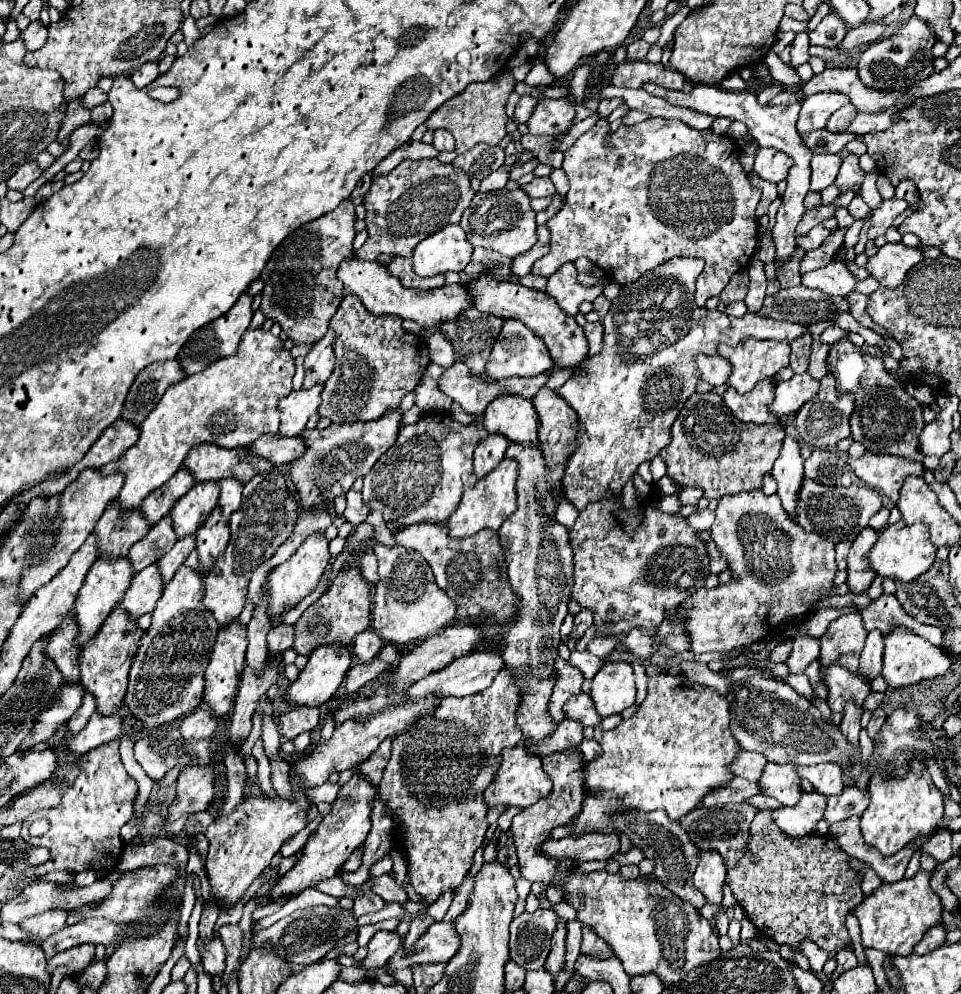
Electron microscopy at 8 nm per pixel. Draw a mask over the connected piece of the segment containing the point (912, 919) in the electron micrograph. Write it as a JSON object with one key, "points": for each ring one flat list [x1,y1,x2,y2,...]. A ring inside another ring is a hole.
{"points":[[920,870,914,878,898,880,894,884,882,884,854,910,862,928,862,946,876,948,886,954,906,956,922,940,922,936,942,922,940,896,930,888,930,872]]}

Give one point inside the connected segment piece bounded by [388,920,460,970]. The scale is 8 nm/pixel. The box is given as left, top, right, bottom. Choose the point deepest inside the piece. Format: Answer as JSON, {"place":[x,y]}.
{"place":[440,942]}

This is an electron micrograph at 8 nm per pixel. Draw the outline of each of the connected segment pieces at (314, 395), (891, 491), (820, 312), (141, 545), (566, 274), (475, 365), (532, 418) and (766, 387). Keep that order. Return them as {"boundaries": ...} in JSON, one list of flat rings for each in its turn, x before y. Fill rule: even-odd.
{"boundaries":[[[316,384,312,388,300,388,290,392,280,400,280,410,282,410,282,424,280,424,280,434,284,436,298,436,304,428,306,422,312,414,318,412,322,400,322,384]],[[872,452,858,460,850,460,850,468,864,484,882,492,892,502,898,502,904,478,924,476,924,466,920,462,900,456,878,456]],[[794,286,766,296,758,314,774,320,790,320,800,324,816,324,834,320,838,314,848,312,848,302,842,296,826,296,816,288]],[[166,514,158,524,154,524,150,528,150,532,140,540,136,542,130,552,128,552,128,558,134,566,134,570,142,570,146,566,150,566,152,562,160,560,176,542,176,532,172,528,172,518,170,514]],[[566,262,548,278,548,286,546,286,546,292,570,316,578,314,578,306,584,300,594,302,594,298,602,294,598,286,584,286,578,282,576,276,578,276,576,266,572,262]],[[468,308,466,312,458,314,450,322,442,322,442,324,438,324,434,328,426,328,426,338,430,338,432,332,444,334,450,340,452,348,454,348,456,360,464,362,474,376,480,376,484,372,484,368,486,368,486,360,488,360,488,356,492,352,492,346,494,346,498,334,502,330,502,324,504,324,504,318,498,318,498,316,488,314,488,312,480,312,476,308]],[[500,394,484,412,484,428,504,434,510,442,538,444,538,416,532,400,516,394]],[[760,380,756,388,744,396,740,396,734,388,728,388,724,394,726,406,732,414,742,422,754,424,778,424,780,418,770,412,770,404,774,400,774,384,770,380]]]}

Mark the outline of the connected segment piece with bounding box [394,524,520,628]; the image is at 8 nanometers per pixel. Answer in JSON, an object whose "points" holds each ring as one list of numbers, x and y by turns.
{"points":[[414,524,394,534,396,542,418,550,430,564,436,584,456,602,456,620,490,620,498,628,508,628,518,612,520,598,508,580,506,554,494,530,482,530,470,538,450,538,446,524]]}

